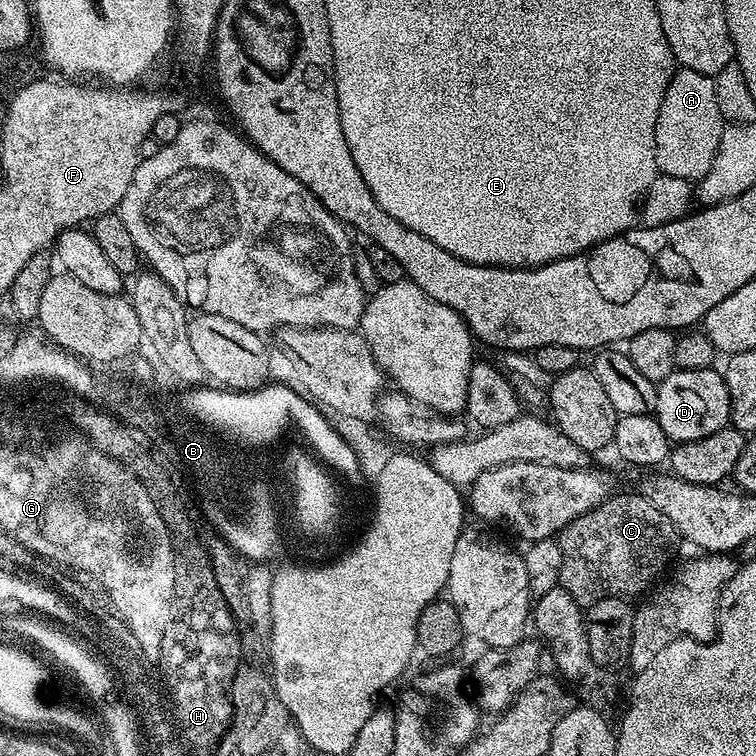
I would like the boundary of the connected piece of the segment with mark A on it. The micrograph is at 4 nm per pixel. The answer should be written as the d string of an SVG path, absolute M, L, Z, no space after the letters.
M687 66L677 69L655 120L655 162L661 174L699 181L708 172L726 121L718 109L715 79Z

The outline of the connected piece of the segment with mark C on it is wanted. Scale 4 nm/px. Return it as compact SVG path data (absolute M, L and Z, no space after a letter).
M639 491L609 495L594 510L574 518L558 533L562 550L559 587L565 588L581 606L602 598L633 598L653 587L656 575L672 556L672 539L678 533L672 523Z

